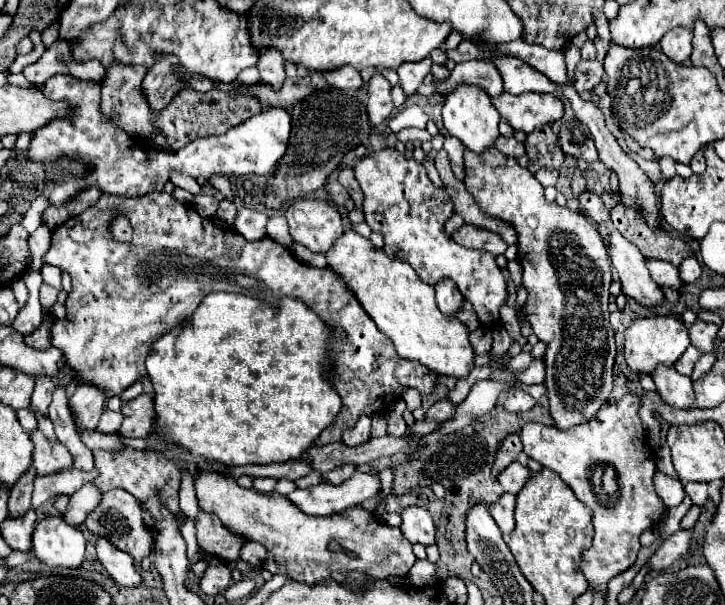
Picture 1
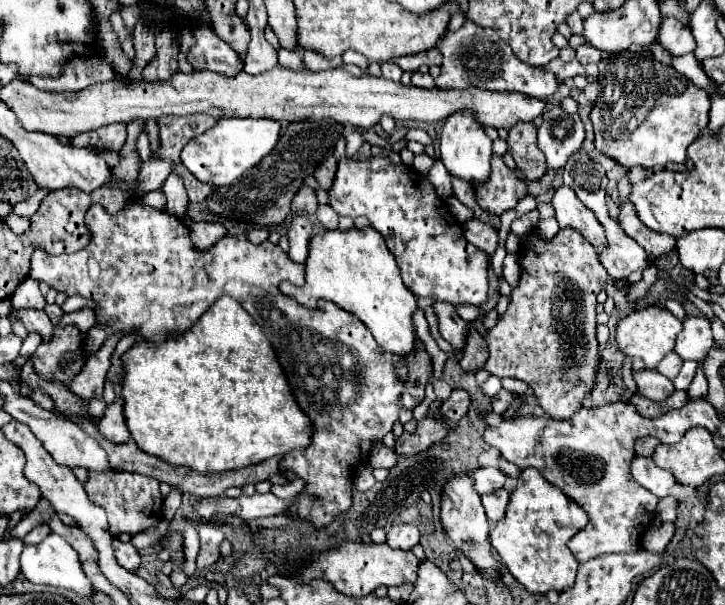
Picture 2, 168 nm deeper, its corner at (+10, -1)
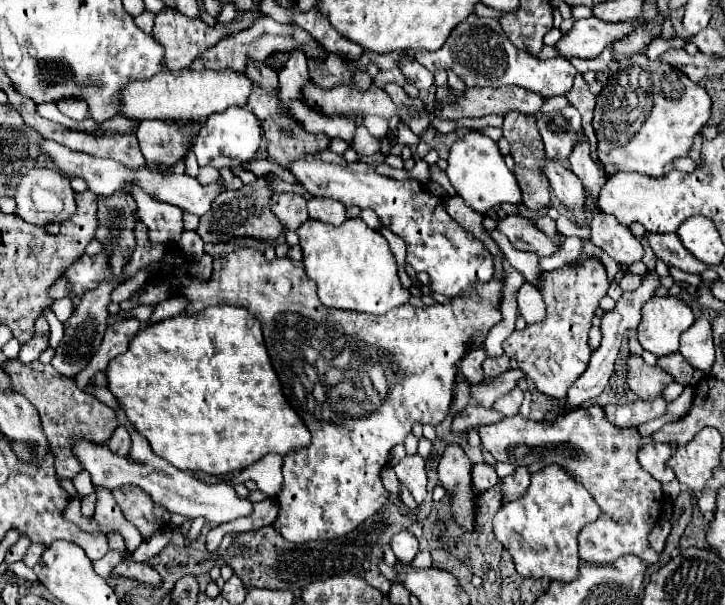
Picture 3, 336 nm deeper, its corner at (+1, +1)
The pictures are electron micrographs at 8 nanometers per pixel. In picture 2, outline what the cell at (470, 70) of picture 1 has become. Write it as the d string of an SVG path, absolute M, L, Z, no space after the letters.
M420 71L412 75L412 83L416 87L424 87L424 89L432 89L436 85L436 81L434 81L434 77L430 73L420 73Z

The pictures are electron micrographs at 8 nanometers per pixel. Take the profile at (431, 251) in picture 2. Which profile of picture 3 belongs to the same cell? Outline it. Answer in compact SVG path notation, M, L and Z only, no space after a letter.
M329 149L317 155L295 159L287 169L313 197L329 197L341 201L345 207L357 205L359 209L373 209L381 223L407 243L407 263L415 271L429 275L431 291L437 291L445 297L457 297L475 281L491 281L493 255L473 233L465 231L457 221L453 221L445 211L443 199L425 191L419 181L395 181L391 177L383 177L375 173L375 167L363 161L347 163L341 155L331 153Z

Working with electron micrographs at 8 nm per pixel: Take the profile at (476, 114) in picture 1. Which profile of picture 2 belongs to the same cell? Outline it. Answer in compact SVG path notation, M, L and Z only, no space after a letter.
M470 109L456 111L454 115L446 117L440 133L440 157L446 165L448 173L462 177L466 181L484 181L490 173L490 157L492 157L492 139L486 135L484 127L478 123L476 113Z

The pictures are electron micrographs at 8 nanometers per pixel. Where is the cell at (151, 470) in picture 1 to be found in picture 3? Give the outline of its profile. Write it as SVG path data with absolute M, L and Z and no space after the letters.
M139 487L115 489L113 497L117 505L121 507L125 519L131 521L139 529L145 541L155 531L169 525L169 513L165 509L159 509L159 505L155 505L151 497L147 497L147 493L143 493Z

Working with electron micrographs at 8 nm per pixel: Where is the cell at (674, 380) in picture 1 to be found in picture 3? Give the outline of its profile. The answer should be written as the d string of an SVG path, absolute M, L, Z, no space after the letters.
M639 355L627 357L627 385L629 389L643 401L657 399L667 383L671 383L673 377L669 373L663 373L663 369L649 367Z

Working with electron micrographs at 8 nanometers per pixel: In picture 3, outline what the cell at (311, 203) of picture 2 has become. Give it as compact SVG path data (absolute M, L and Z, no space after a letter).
M279 193L271 197L271 211L291 231L295 231L295 225L299 225L299 221L307 221L309 217L305 197L297 193Z

